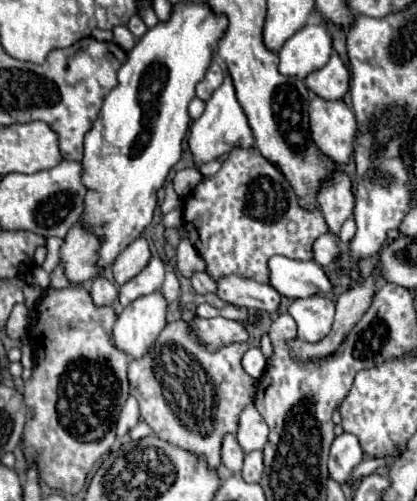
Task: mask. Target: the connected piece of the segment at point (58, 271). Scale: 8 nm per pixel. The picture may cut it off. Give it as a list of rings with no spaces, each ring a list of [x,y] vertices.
[[[58,265],[50,273],[50,285],[48,285],[48,289],[62,289],[66,285],[68,285],[68,281],[64,281],[64,269],[62,269],[62,265]]]

